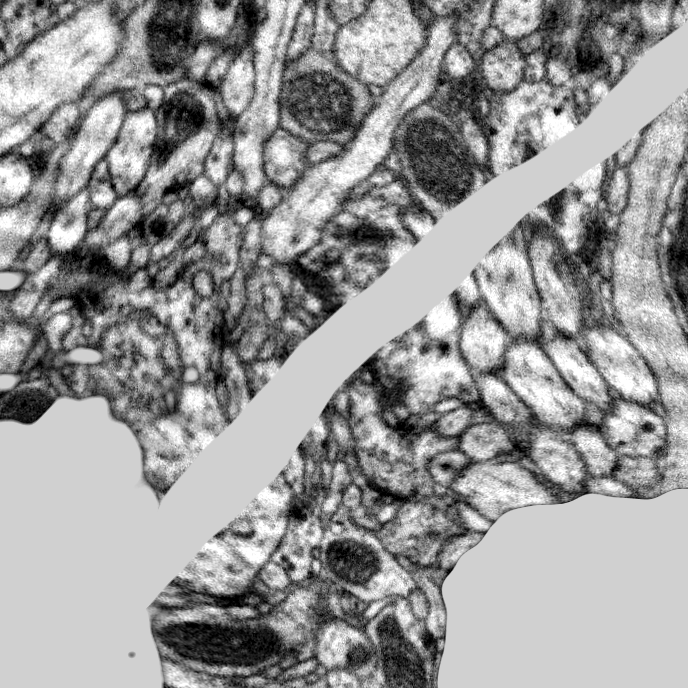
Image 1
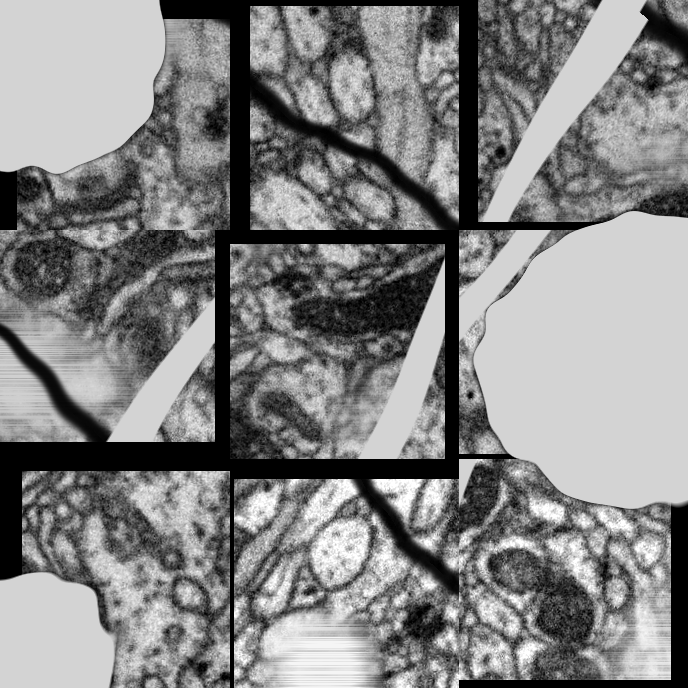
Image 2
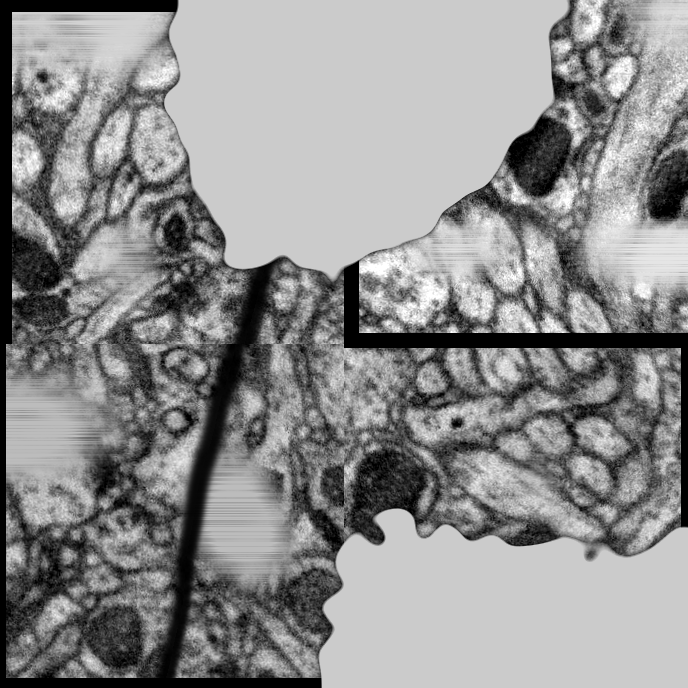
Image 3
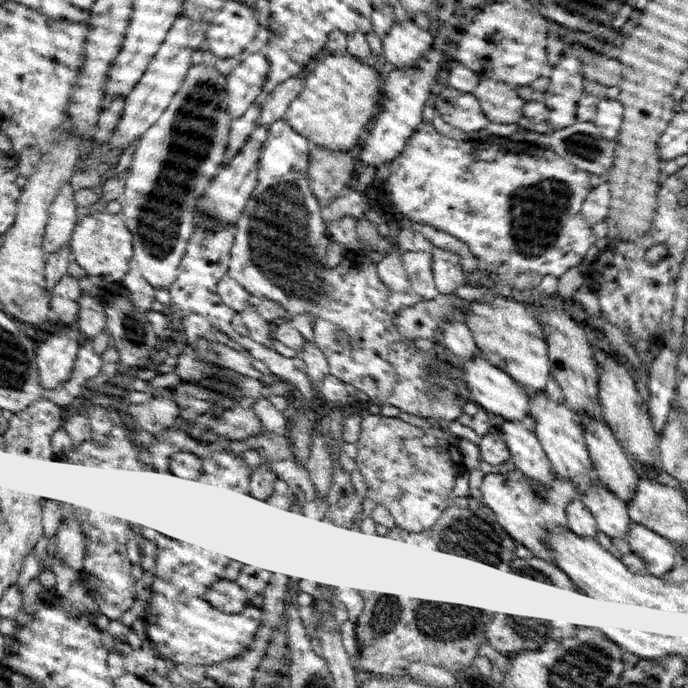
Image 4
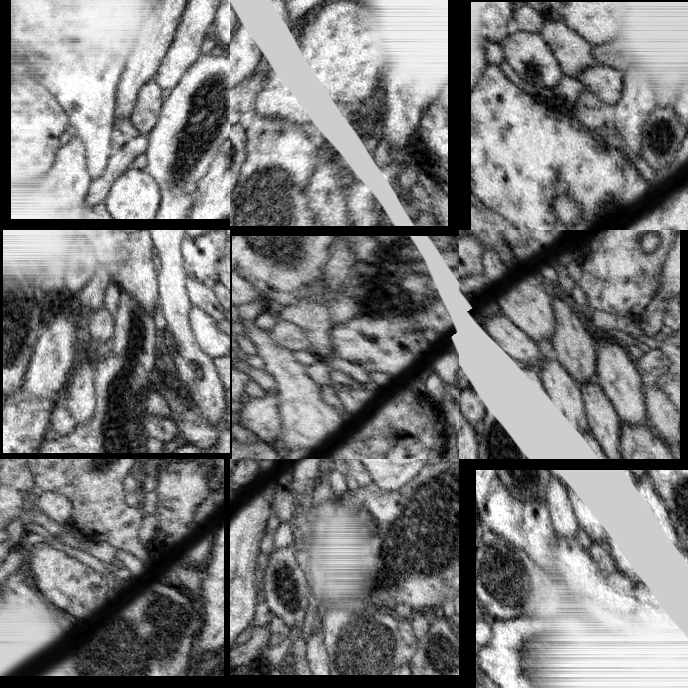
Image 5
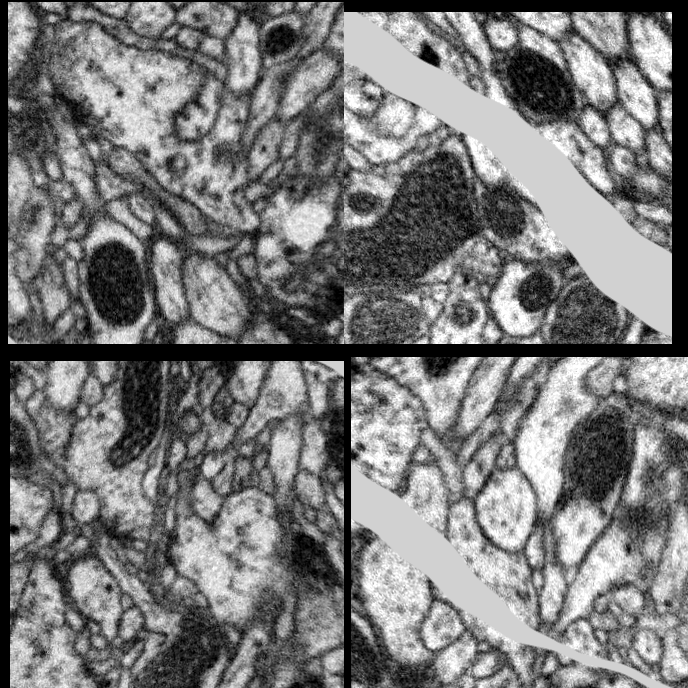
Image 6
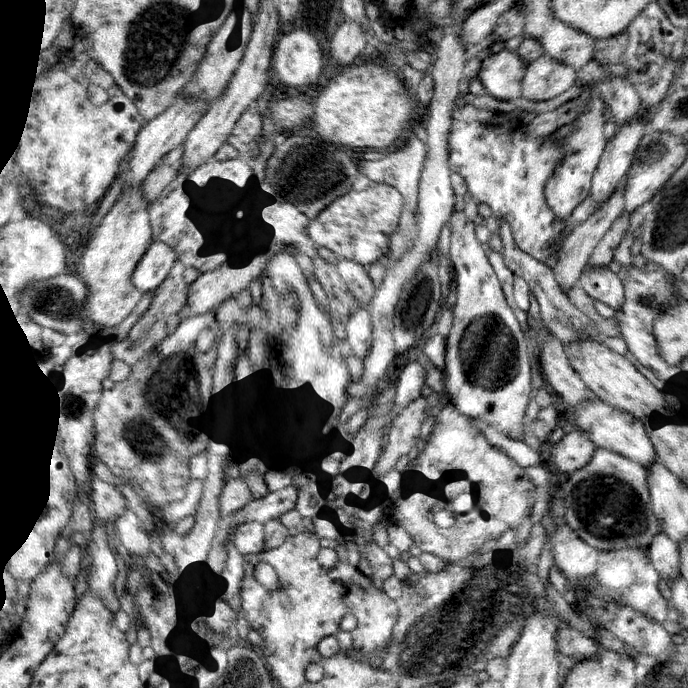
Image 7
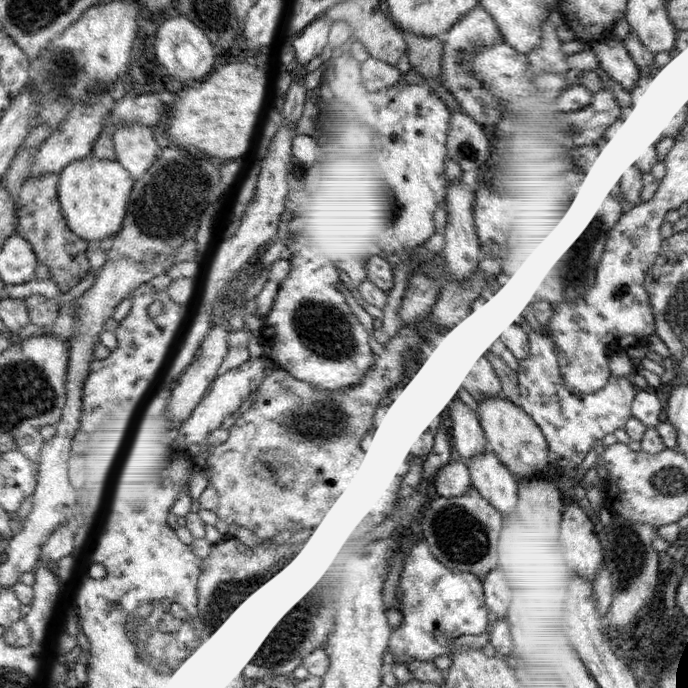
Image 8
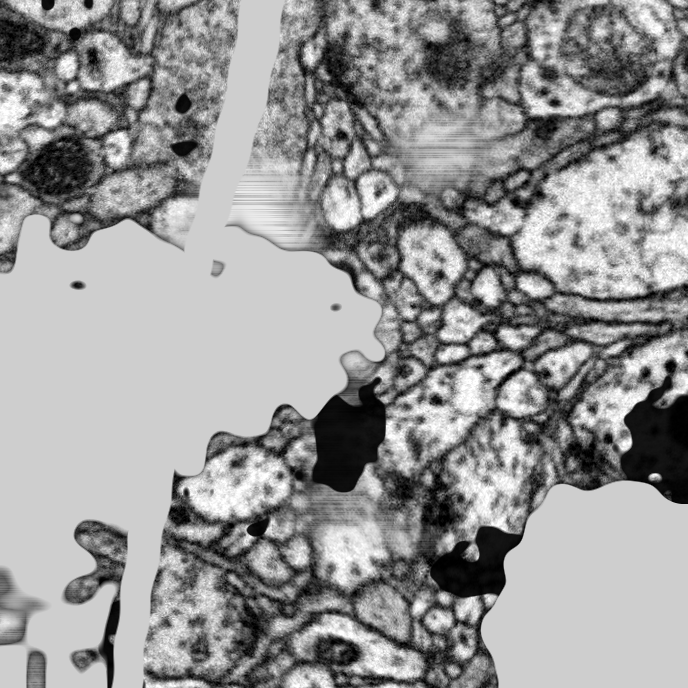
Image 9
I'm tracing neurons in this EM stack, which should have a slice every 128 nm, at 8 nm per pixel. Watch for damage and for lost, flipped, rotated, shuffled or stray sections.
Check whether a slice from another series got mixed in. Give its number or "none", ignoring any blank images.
9

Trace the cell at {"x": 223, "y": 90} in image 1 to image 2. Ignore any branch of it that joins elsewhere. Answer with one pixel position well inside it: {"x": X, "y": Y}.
{"x": 439, "y": 493}

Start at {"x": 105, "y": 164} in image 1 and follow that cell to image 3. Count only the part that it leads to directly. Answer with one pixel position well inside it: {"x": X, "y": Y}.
{"x": 128, "y": 184}

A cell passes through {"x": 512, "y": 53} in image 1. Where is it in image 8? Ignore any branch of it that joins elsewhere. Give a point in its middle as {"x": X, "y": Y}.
{"x": 364, "y": 10}

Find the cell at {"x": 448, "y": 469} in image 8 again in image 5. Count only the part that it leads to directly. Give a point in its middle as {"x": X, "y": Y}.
{"x": 474, "y": 405}

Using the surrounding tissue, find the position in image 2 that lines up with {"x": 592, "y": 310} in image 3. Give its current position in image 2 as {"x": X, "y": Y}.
{"x": 363, "y": 90}

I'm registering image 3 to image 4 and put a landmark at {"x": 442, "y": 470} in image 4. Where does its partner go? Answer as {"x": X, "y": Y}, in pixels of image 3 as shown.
{"x": 367, "y": 398}

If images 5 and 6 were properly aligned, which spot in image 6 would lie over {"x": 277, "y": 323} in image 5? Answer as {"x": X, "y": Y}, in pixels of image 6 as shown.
{"x": 646, "y": 626}

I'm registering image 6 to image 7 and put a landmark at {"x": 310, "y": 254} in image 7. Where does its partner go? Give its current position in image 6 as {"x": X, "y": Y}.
{"x": 594, "y": 603}

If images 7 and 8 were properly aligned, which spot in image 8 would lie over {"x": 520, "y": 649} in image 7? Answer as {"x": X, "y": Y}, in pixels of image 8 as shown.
{"x": 346, "y": 647}

